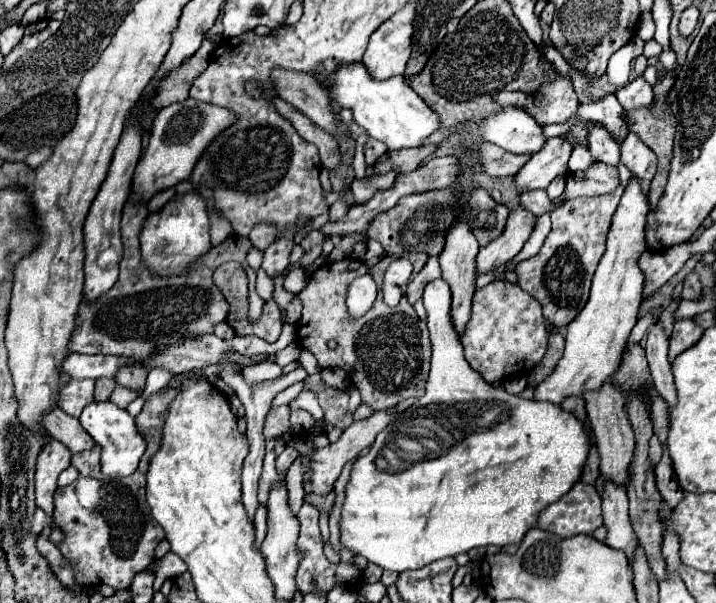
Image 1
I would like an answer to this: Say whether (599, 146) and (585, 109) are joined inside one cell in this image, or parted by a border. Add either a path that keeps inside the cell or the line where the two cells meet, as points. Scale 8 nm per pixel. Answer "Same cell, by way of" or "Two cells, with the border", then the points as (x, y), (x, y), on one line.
Two cells, with the border (593, 123), (602, 123), (602, 126), (605, 126), (611, 132), (611, 135), (613, 136), (615, 142), (621, 144)

